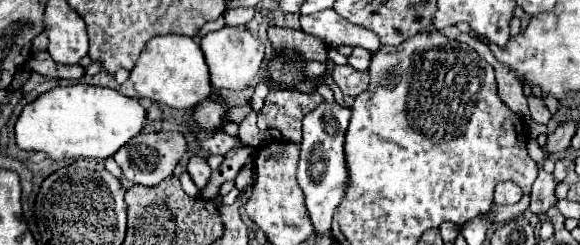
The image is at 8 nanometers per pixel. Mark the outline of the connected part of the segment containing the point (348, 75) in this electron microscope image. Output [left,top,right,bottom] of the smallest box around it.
[330,65,370,97]

